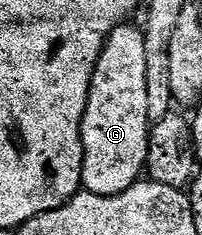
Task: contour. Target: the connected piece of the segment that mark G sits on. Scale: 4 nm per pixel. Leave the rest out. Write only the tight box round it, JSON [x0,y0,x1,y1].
[80,25,150,197]

